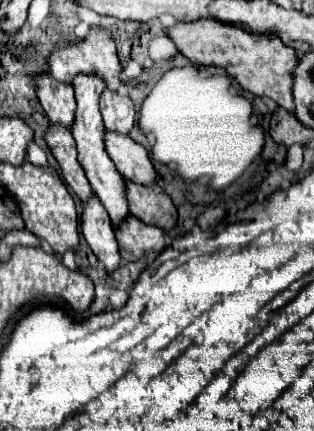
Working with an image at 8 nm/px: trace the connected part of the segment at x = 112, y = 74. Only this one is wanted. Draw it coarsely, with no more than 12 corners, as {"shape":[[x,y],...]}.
{"shape":[[90,27],[76,45],[54,47],[54,79],[100,73],[120,89],[120,59],[108,29]]}

